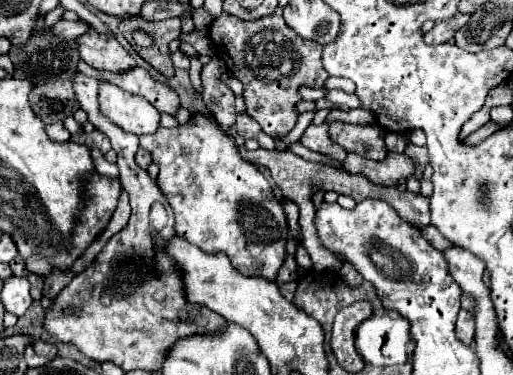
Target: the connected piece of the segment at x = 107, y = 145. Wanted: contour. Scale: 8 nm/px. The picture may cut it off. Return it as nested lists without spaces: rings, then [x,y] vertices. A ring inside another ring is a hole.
[[[95,130],[91,133],[76,134],[71,136],[70,140],[73,142],[78,142],[79,144],[86,144],[86,146],[91,147],[92,145],[100,148],[102,153],[105,155],[106,152],[112,149],[111,143],[106,135],[101,133],[98,130]]]

